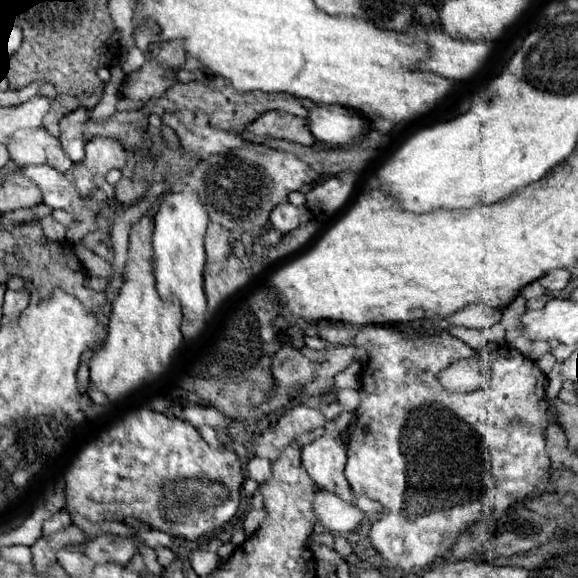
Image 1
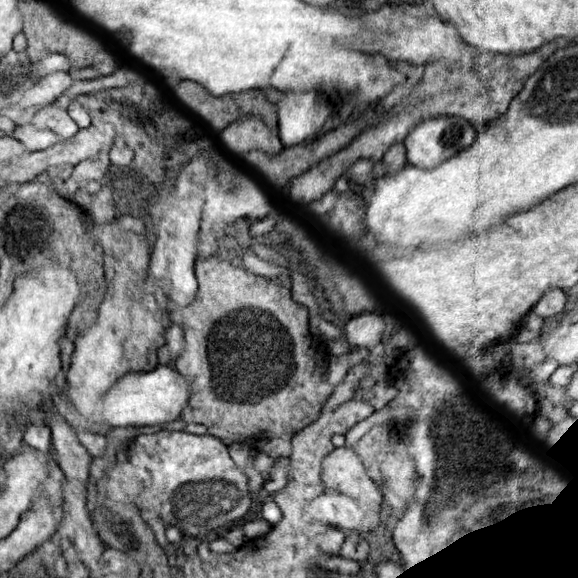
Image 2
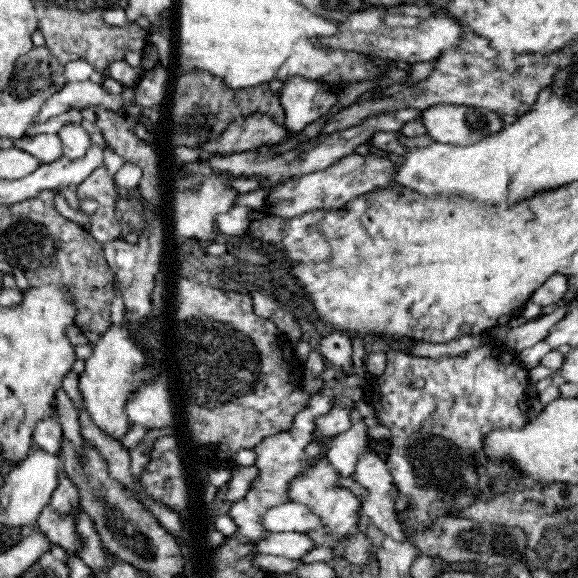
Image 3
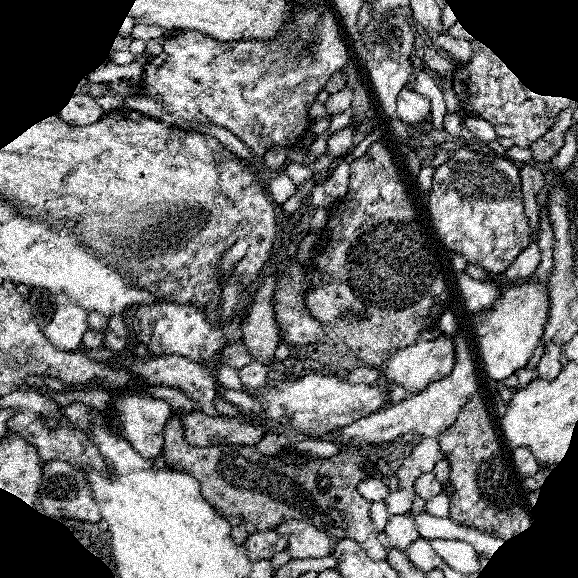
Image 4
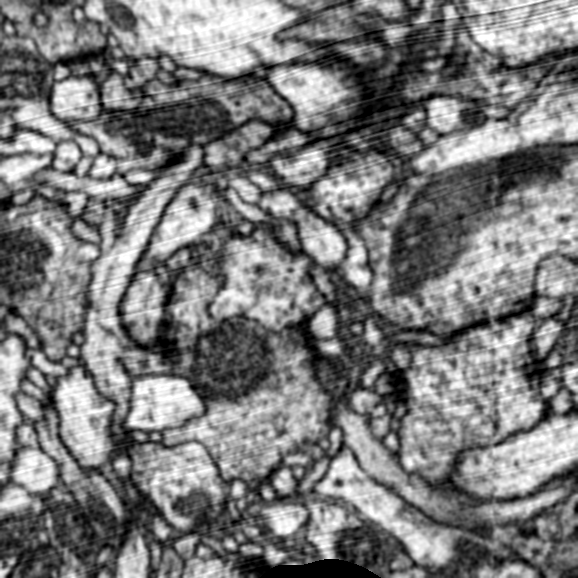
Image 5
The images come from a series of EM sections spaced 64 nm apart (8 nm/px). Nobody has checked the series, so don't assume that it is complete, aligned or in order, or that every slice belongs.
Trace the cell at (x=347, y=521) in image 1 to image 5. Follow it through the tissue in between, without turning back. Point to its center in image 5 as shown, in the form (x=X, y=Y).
(x=281, y=520)

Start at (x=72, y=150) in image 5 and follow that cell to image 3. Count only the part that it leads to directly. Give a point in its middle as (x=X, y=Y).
(x=77, y=143)

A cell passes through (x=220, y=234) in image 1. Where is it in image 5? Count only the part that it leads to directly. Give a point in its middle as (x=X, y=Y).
(x=179, y=262)

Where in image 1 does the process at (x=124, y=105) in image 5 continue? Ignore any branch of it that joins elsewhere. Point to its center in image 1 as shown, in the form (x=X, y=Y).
(x=151, y=81)

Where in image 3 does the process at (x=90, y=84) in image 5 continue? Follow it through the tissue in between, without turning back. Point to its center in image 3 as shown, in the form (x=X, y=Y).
(x=75, y=96)

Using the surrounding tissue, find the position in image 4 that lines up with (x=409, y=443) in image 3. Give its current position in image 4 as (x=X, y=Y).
(x=312, y=73)

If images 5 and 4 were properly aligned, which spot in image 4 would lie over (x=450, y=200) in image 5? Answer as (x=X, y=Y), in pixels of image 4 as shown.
(x=121, y=240)

